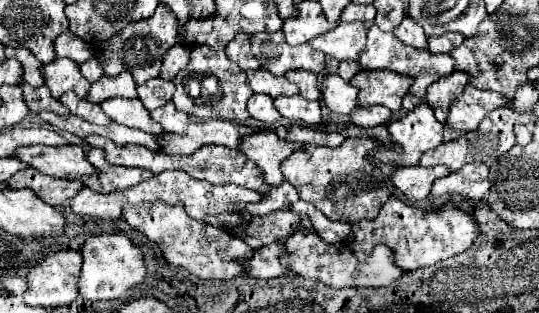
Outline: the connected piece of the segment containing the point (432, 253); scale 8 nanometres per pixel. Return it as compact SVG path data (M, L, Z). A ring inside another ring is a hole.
M391 196L382 205L374 221L352 223L352 235L348 241L354 247L352 251L360 261L364 261L376 245L384 243L394 251L396 265L404 271L412 271L412 269L436 265L438 261L464 253L466 249L472 247L472 241L476 241L478 233L480 227L474 221L474 217L452 201L444 203L440 209L420 209L420 207L410 207Z

